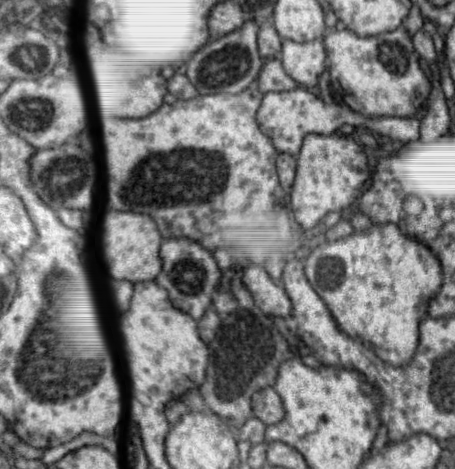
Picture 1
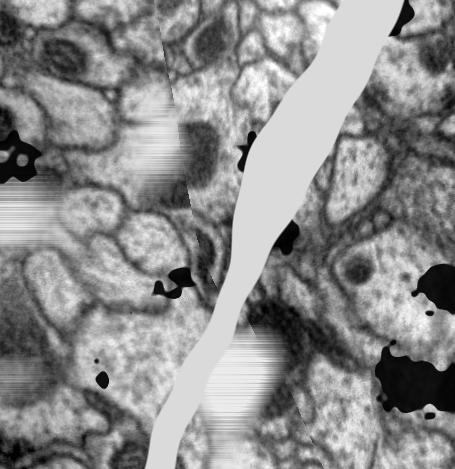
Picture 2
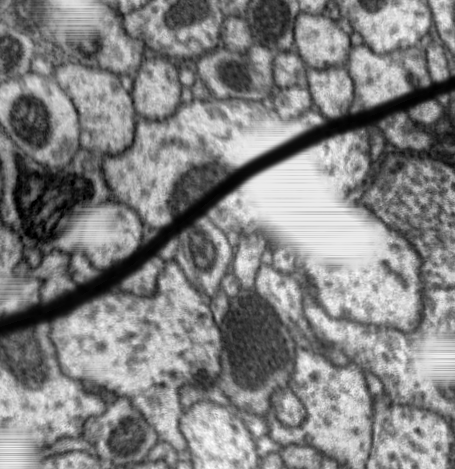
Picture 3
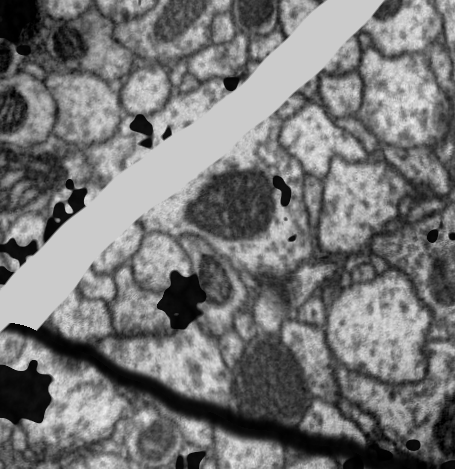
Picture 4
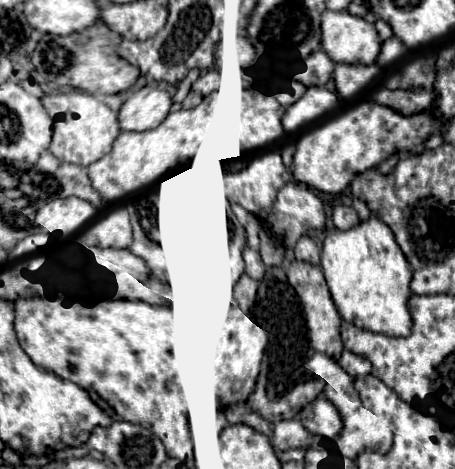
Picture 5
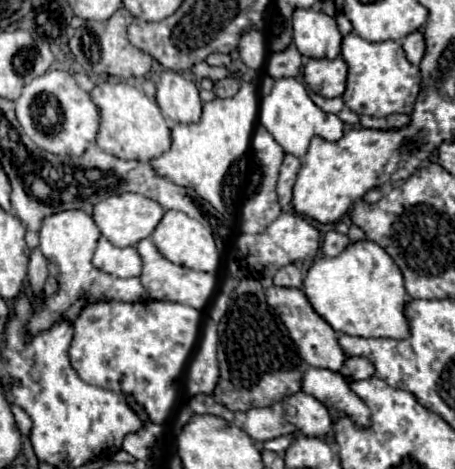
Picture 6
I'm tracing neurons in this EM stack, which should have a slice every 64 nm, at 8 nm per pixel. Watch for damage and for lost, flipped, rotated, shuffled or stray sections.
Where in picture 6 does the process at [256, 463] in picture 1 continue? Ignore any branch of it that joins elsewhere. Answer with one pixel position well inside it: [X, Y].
[274, 461]

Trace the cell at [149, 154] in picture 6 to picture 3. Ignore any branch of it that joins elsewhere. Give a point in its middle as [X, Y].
[105, 116]

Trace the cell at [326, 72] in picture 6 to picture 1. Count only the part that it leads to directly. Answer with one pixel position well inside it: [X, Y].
[305, 63]

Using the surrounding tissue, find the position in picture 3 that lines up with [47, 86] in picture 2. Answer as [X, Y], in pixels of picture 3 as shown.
[73, 75]

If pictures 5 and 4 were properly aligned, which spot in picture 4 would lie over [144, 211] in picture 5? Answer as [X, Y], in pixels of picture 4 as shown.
[208, 265]

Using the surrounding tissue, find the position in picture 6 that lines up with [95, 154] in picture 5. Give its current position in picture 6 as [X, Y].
[146, 146]

